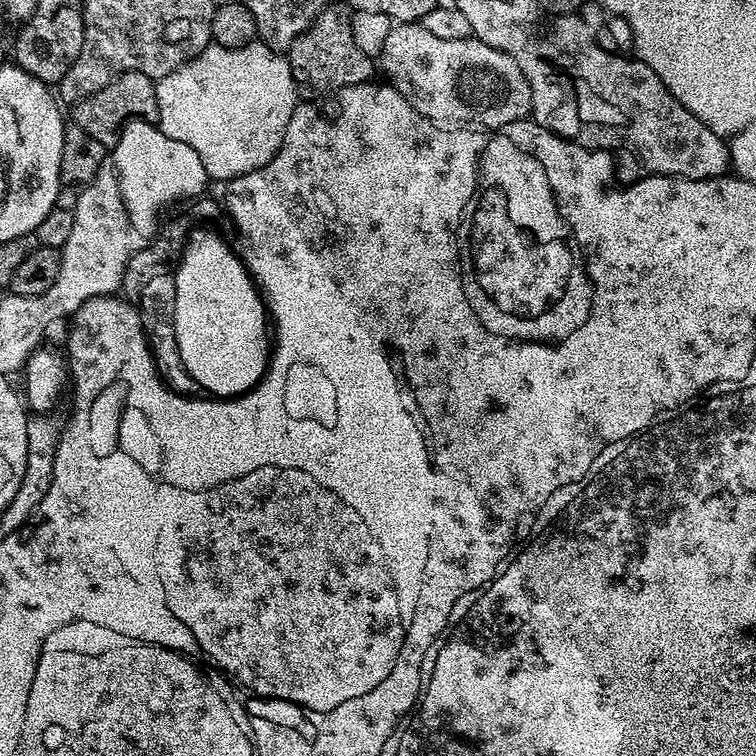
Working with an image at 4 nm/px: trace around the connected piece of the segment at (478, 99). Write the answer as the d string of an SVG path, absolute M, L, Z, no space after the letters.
M400 22L390 30L380 51L378 64L384 67L388 75L387 83L397 88L426 119L433 122L455 122L460 126L495 130L525 119L532 110L530 82L526 82L526 74L522 74L518 62L514 62L510 54L499 52L494 46L475 38L437 38L435 34L430 34L430 30L421 28L419 23Z

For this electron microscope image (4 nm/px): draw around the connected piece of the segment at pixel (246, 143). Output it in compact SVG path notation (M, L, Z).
M212 42L209 43L207 48L203 48L189 64L183 64L178 70L174 70L156 81L156 97L158 98L158 110L160 111L158 127L170 138L178 138L178 142L186 142L186 146L198 150L198 158L202 158L202 166L206 166L209 181L221 180L221 182L227 182L246 172L258 170L262 166L266 166L266 162L273 160L276 152L282 146L286 126L290 122L290 114L296 109L298 103L298 89L292 77L292 67L288 64L287 55L275 56L268 48L271 47L264 42L253 42L247 44L245 48L223 48L220 44Z

